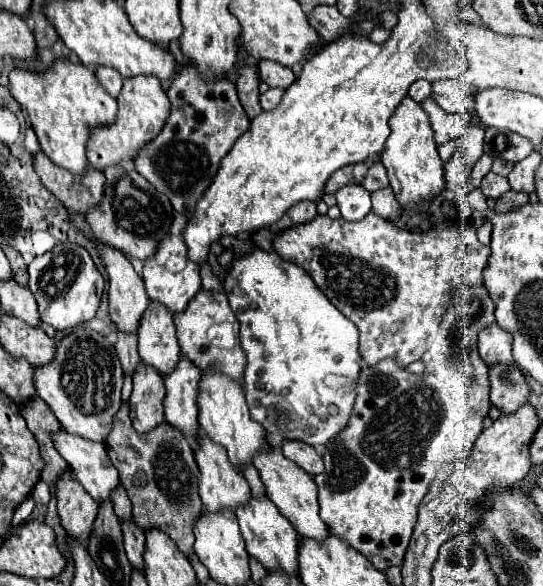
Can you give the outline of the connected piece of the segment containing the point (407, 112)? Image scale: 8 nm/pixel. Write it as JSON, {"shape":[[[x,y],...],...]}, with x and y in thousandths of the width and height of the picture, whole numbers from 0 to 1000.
{"shape":[[[750,164],[750,167],[742,167],[742,174],[731,181],[727,195],[720,198],[716,215],[720,215],[720,229],[709,242],[709,253],[705,253],[698,273],[713,287],[720,324],[742,355],[783,362],[790,355],[794,341],[801,334],[808,334],[812,324],[820,321],[816,273],[805,263],[805,246],[797,239],[790,198],[768,174],[761,174]]]}

